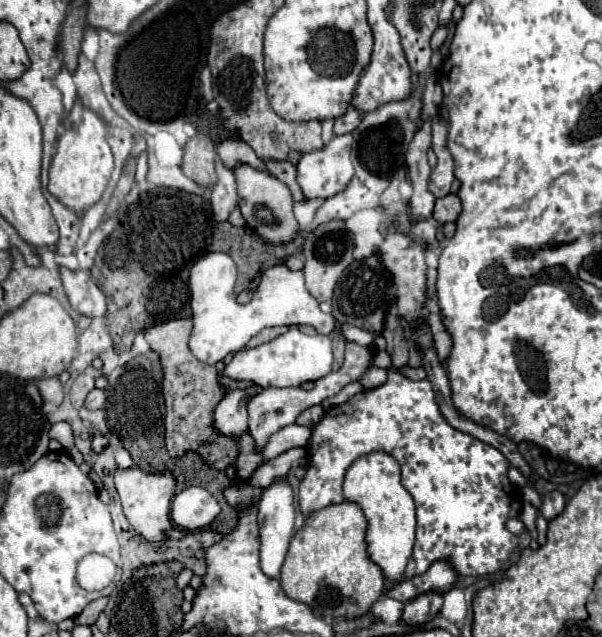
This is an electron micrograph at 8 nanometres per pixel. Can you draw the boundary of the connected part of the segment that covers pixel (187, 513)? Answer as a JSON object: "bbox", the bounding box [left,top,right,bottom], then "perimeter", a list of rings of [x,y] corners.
{"bbox":[171,485,221,531],"perimeter":[[[189,485],[179,491],[171,503],[173,523],[185,531],[199,531],[203,527],[209,527],[219,513],[221,507],[217,499],[197,485]]]}

